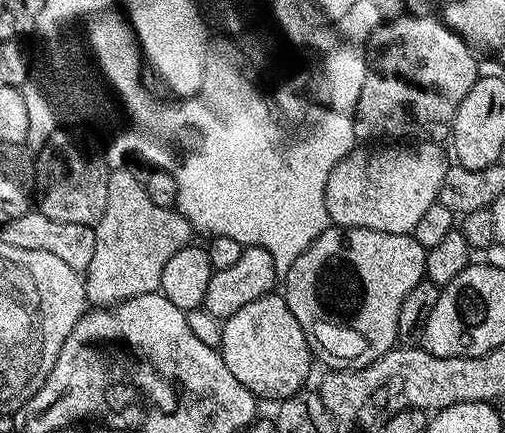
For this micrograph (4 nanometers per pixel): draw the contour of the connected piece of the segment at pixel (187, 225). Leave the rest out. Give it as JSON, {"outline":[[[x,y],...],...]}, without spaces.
{"outline":[[[115,167],[109,172],[109,203],[105,203],[105,215],[101,215],[99,224],[94,226],[95,246],[93,263],[85,271],[87,299],[95,307],[114,307],[131,297],[154,293],[161,283],[161,271],[177,251],[192,244],[193,230],[190,220],[175,209],[157,207],[149,199],[144,182],[133,179],[126,167]]]}

